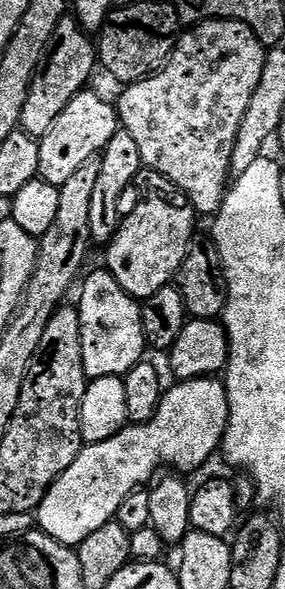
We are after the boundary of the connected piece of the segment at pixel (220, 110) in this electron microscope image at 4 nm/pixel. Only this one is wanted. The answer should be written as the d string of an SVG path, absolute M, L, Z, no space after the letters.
M201 21L181 32L167 63L158 73L143 81L133 81L125 88L118 104L118 116L123 132L129 133L138 143L144 165L158 171L176 189L188 196L197 214L215 215L220 212L224 195L230 188L230 170L234 155L234 139L242 127L242 115L250 107L250 99L262 79L266 46L246 27L237 21Z

